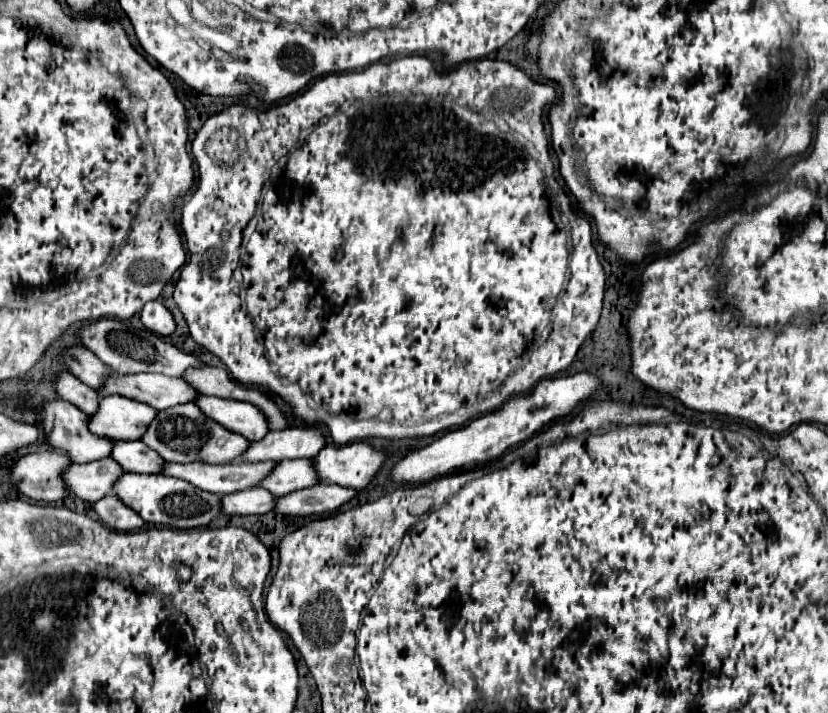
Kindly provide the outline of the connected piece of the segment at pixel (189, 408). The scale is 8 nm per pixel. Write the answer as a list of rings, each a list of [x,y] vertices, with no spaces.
[[[182,404],[168,410],[158,412],[146,434],[142,436],[142,442],[154,448],[166,462],[204,462],[204,464],[228,464],[246,452],[250,448],[250,442],[236,434],[226,430],[222,424],[210,420],[196,404]]]

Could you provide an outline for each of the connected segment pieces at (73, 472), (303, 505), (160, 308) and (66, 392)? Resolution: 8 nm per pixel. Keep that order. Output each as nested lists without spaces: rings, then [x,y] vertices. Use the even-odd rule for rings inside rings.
[[[106,458],[88,464],[72,464],[66,470],[64,480],[68,484],[68,490],[78,498],[98,502],[100,498],[114,494],[114,484],[118,476],[122,476],[122,472],[124,470],[116,460]]]
[[[316,484],[312,488],[304,488],[302,492],[292,492],[276,500],[276,512],[288,516],[312,516],[334,512],[346,502],[350,502],[358,490],[344,488],[338,484]]]
[[[158,300],[148,302],[148,304],[142,308],[140,320],[142,320],[142,324],[144,324],[150,332],[154,332],[154,334],[158,334],[158,336],[170,336],[170,334],[176,330],[176,322],[174,322],[172,312],[170,312],[162,302],[158,302]]]
[[[64,372],[64,374],[56,376],[54,386],[56,386],[58,396],[60,396],[62,400],[72,402],[74,406],[82,408],[82,410],[88,412],[88,414],[98,412],[98,404],[100,404],[100,396],[98,396],[98,392],[96,392],[94,388],[86,386],[84,382],[80,382],[74,374]]]

